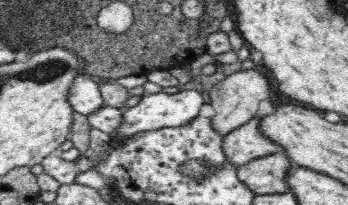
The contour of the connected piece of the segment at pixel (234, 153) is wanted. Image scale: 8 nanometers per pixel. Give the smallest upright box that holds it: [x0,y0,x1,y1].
[223,111,279,167]

